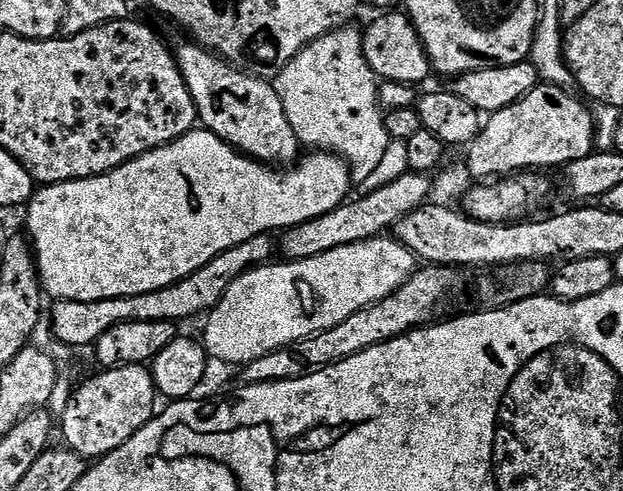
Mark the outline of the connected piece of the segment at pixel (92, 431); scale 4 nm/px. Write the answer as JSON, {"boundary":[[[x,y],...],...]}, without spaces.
{"boundary":[[[131,363],[125,367],[109,367],[99,372],[93,379],[88,379],[84,384],[77,386],[68,396],[68,404],[62,413],[64,419],[64,439],[69,451],[78,453],[86,461],[99,461],[105,455],[111,455],[114,449],[118,449],[138,429],[142,429],[157,414],[156,399],[158,392],[156,383],[152,380],[152,372],[147,366],[139,363]]]}

